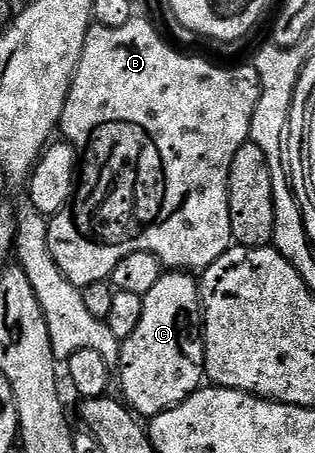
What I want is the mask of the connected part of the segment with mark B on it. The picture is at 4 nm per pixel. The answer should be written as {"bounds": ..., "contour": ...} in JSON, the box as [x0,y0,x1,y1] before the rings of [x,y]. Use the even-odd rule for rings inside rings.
{"bounds":[48,17,261,289],"contour":[[[135,17],[128,25],[120,25],[120,29],[91,26],[84,41],[82,56],[70,86],[70,92],[64,105],[60,135],[65,142],[71,143],[80,156],[80,174],[76,179],[76,190],[72,200],[74,215],[67,214],[67,219],[59,218],[59,223],[51,222],[48,226],[48,249],[56,261],[56,265],[68,277],[73,287],[79,289],[109,280],[116,265],[128,253],[152,253],[163,268],[171,271],[201,273],[217,261],[225,251],[229,251],[232,237],[232,217],[230,216],[230,170],[232,157],[236,149],[240,149],[250,138],[250,122],[256,109],[257,99],[261,96],[261,83],[253,65],[246,67],[217,67],[206,59],[197,59],[194,55],[181,55],[174,47],[169,47],[158,36],[158,31],[146,19]]]}

